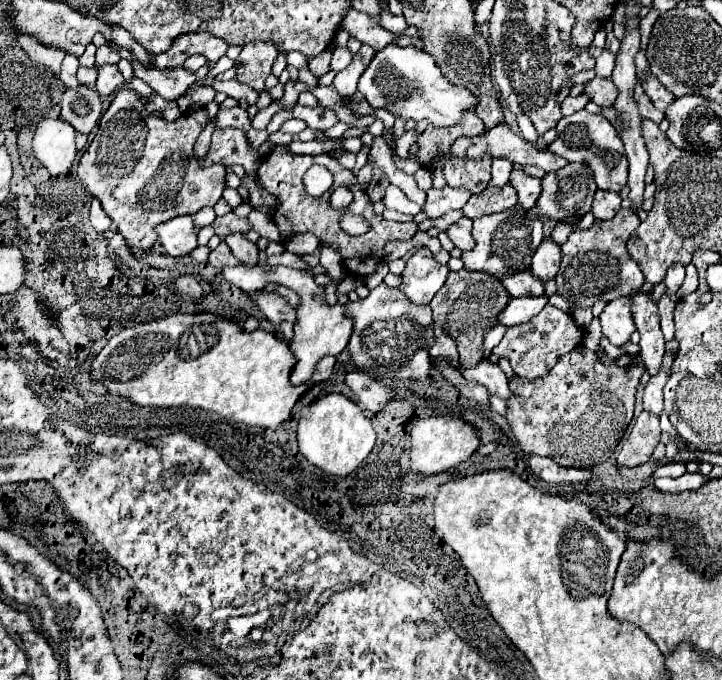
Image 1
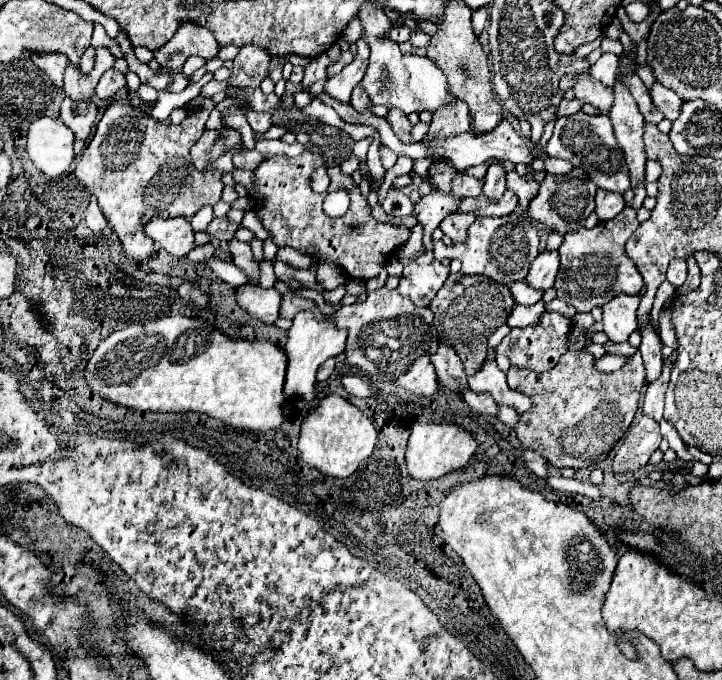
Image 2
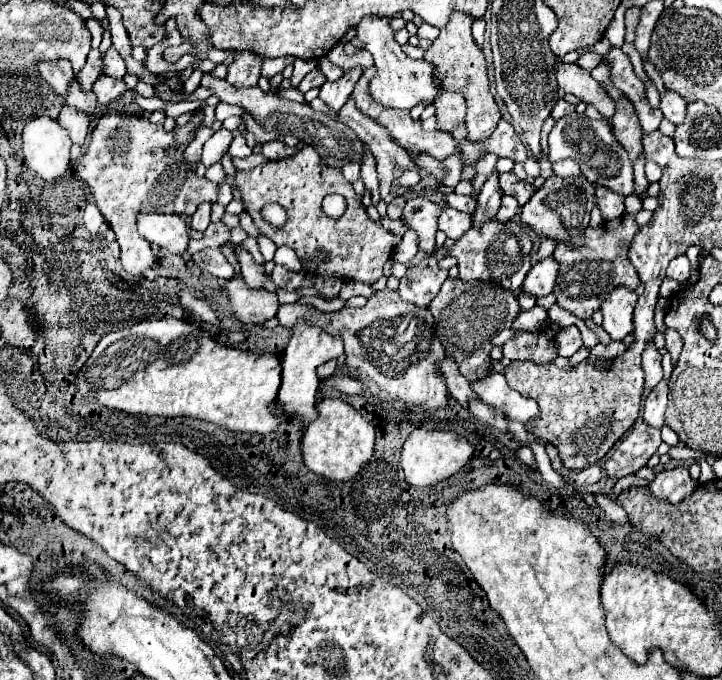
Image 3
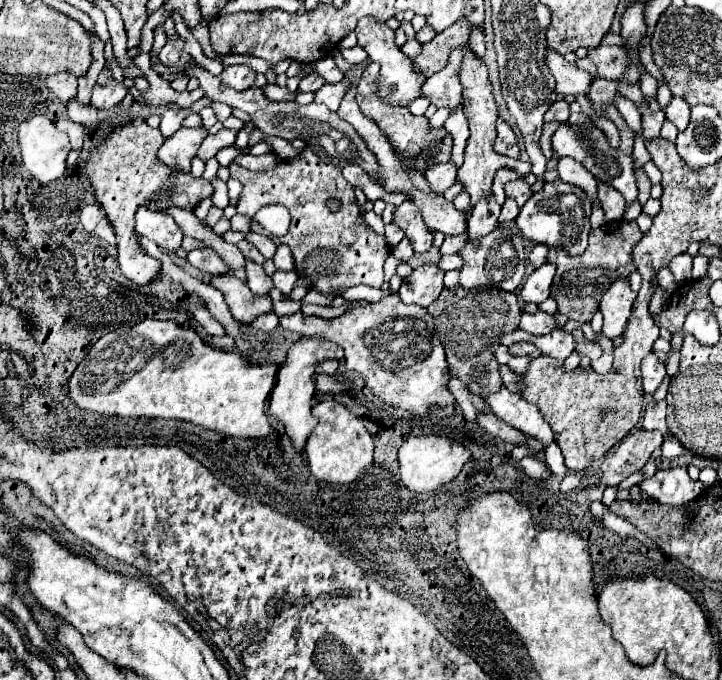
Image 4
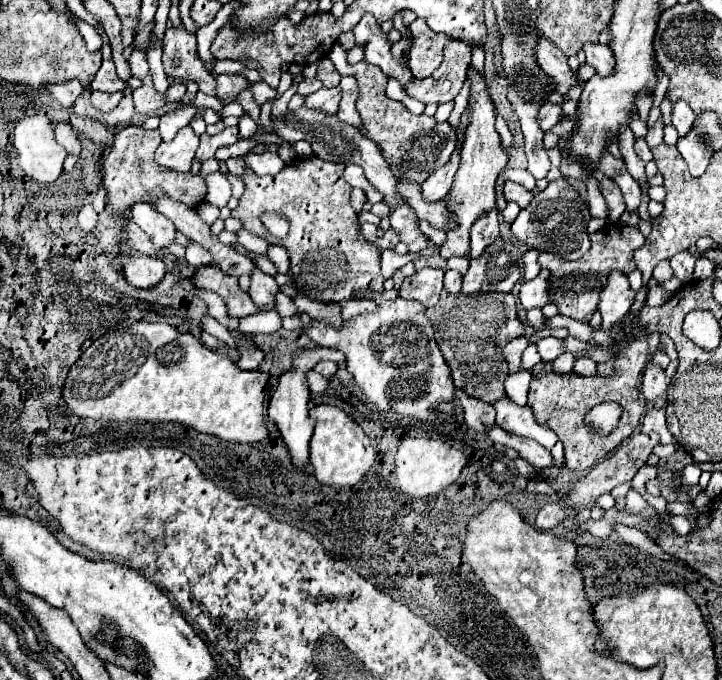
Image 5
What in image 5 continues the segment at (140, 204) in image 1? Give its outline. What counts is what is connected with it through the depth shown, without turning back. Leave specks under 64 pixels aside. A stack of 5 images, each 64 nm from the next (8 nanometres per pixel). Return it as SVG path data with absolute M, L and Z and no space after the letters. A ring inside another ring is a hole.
M126 126L114 136L114 144L110 146L108 156L104 158L104 188L108 194L108 204L112 206L114 214L120 218L126 214L126 210L140 202L146 194L162 196L168 194L170 198L176 198L178 202L184 202L188 208L196 208L206 198L206 184L202 176L196 176L192 172L180 174L170 168L162 168L154 162L154 152L160 146L160 134L158 130L144 130L140 126ZM130 258L122 272L132 286L146 290L162 282L166 274L166 264L158 258Z

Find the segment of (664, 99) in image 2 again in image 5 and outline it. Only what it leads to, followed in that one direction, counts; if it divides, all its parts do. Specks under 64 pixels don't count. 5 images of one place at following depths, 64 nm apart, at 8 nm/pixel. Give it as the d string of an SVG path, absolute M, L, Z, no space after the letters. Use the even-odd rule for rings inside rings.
M676 102L674 104L672 124L674 124L674 128L678 130L680 136L684 136L684 134L688 134L692 130L694 120L696 120L696 114L692 112L692 108L686 102Z

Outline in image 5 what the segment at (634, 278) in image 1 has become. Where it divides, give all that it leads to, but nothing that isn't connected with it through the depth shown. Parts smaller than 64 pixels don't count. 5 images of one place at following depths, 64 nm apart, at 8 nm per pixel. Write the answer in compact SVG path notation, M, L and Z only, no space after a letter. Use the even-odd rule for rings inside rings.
M606 224L606 228L590 234L592 248L574 262L566 262L554 254L540 254L538 264L542 270L550 270L550 280L548 280L548 296L550 302L558 306L560 314L574 318L574 320L584 320L588 322L598 308L598 294L604 286L604 278L608 276L610 270L620 270L624 274L630 274L636 264L634 264L634 252L644 246L644 236L640 234L638 228L632 226L620 226L620 224Z

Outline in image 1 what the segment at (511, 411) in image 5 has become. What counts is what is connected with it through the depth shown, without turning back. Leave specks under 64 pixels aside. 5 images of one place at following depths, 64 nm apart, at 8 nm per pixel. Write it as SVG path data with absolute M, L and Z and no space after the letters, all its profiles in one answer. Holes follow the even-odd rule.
M482 360L478 366L474 368L466 368L462 370L462 376L468 380L468 382L476 382L484 388L488 388L490 394L502 398L502 400L510 400L514 394L510 392L508 388L508 378L506 374L498 368L498 364L490 362L490 360Z

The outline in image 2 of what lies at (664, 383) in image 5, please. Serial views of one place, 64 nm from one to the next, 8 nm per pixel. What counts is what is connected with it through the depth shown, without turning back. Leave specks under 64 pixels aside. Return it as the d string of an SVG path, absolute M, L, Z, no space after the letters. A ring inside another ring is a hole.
M646 324L642 328L642 344L640 344L640 354L644 358L644 366L646 366L646 380L654 382L660 378L662 374L662 342L658 338L658 334L654 332L652 324Z

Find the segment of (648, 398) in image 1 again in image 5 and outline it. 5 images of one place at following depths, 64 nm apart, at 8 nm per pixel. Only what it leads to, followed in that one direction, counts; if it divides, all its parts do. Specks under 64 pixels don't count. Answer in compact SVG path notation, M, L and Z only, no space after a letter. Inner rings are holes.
M648 410L644 420L642 420L642 432L644 434L658 434L660 436L660 444L670 444L672 442L672 434L670 430L666 428L666 418L664 418L664 410Z

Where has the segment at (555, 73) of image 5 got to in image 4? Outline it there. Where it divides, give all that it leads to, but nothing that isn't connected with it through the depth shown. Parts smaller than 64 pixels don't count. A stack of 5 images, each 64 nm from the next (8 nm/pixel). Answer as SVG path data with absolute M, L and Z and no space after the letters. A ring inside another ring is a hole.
M548 48L544 62L556 80L558 94L568 96L568 94L586 94L588 92L592 76L588 76L588 72L578 70L576 64L568 64L562 54Z

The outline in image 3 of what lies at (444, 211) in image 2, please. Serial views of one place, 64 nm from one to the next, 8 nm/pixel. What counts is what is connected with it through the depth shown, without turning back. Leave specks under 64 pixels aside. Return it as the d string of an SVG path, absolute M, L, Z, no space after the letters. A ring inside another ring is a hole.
M418 196L414 200L408 200L400 220L418 234L418 250L430 254L434 250L434 236L438 232L436 218L440 214L440 206Z

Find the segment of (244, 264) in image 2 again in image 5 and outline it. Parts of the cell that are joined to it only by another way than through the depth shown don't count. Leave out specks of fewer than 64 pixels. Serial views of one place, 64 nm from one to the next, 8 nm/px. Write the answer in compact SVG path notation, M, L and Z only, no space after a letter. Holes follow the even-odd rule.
M254 268L252 272L252 286L250 286L250 296L254 300L254 304L258 306L260 312L266 310L276 310L276 294L278 294L278 284L272 276L260 272L258 268Z

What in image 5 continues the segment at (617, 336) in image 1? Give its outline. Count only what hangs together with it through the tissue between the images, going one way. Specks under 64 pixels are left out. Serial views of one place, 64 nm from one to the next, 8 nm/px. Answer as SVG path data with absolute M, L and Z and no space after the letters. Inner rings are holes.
M612 270L612 274L608 274L606 286L600 292L598 310L602 314L602 328L608 330L616 326L634 304L634 298L636 292L630 288L628 276L618 270Z

